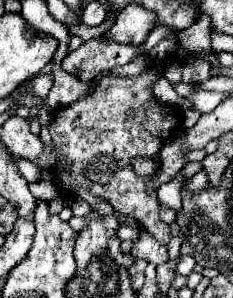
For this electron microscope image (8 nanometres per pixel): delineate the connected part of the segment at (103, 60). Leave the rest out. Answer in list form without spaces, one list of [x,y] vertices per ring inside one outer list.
[[[95,37],[83,43],[79,49],[71,51],[63,59],[61,67],[81,81],[91,81],[95,75],[109,71],[115,65],[125,65],[133,57],[143,55],[141,51],[143,47],[137,45],[113,43],[113,41],[105,41],[103,37]]]

